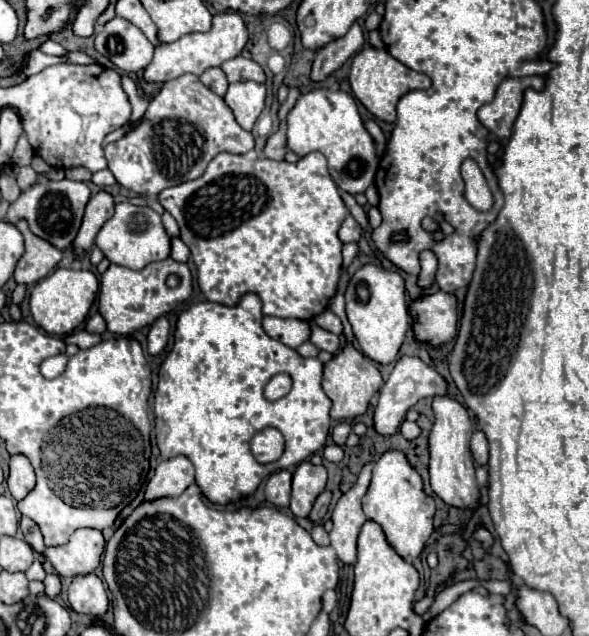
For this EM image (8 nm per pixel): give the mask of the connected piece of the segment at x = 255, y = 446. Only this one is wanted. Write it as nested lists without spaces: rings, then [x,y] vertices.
[[[265,428],[257,432],[251,440],[251,450],[253,452],[283,452],[285,440],[279,430],[275,428]]]

